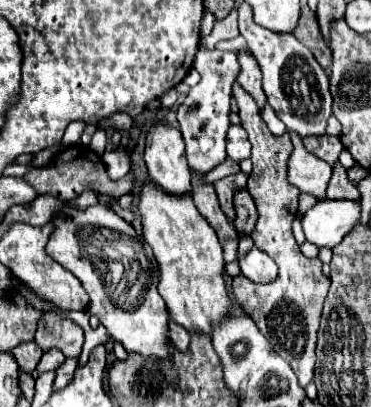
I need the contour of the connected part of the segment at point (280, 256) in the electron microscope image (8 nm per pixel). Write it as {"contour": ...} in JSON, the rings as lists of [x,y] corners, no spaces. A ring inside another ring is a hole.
{"contour":[[[233,85],[233,97],[239,105],[239,117],[243,129],[249,133],[249,141],[253,145],[251,161],[253,171],[249,173],[247,191],[253,197],[259,219],[257,227],[253,231],[253,243],[267,251],[269,257],[279,265],[279,275],[271,283],[253,283],[249,279],[233,279],[233,293],[237,297],[237,303],[253,317],[259,331],[271,339],[275,351],[293,367],[299,385],[307,387],[313,379],[313,367],[315,367],[315,343],[317,343],[317,329],[321,319],[321,307],[329,289],[329,279],[323,279],[321,273],[321,261],[319,259],[307,259],[301,251],[297,241],[291,233],[291,223],[297,213],[297,197],[299,189],[287,181],[287,161],[293,153],[291,135],[275,137],[269,133],[265,121],[261,119],[261,111],[255,103],[255,99],[241,87]]]}

